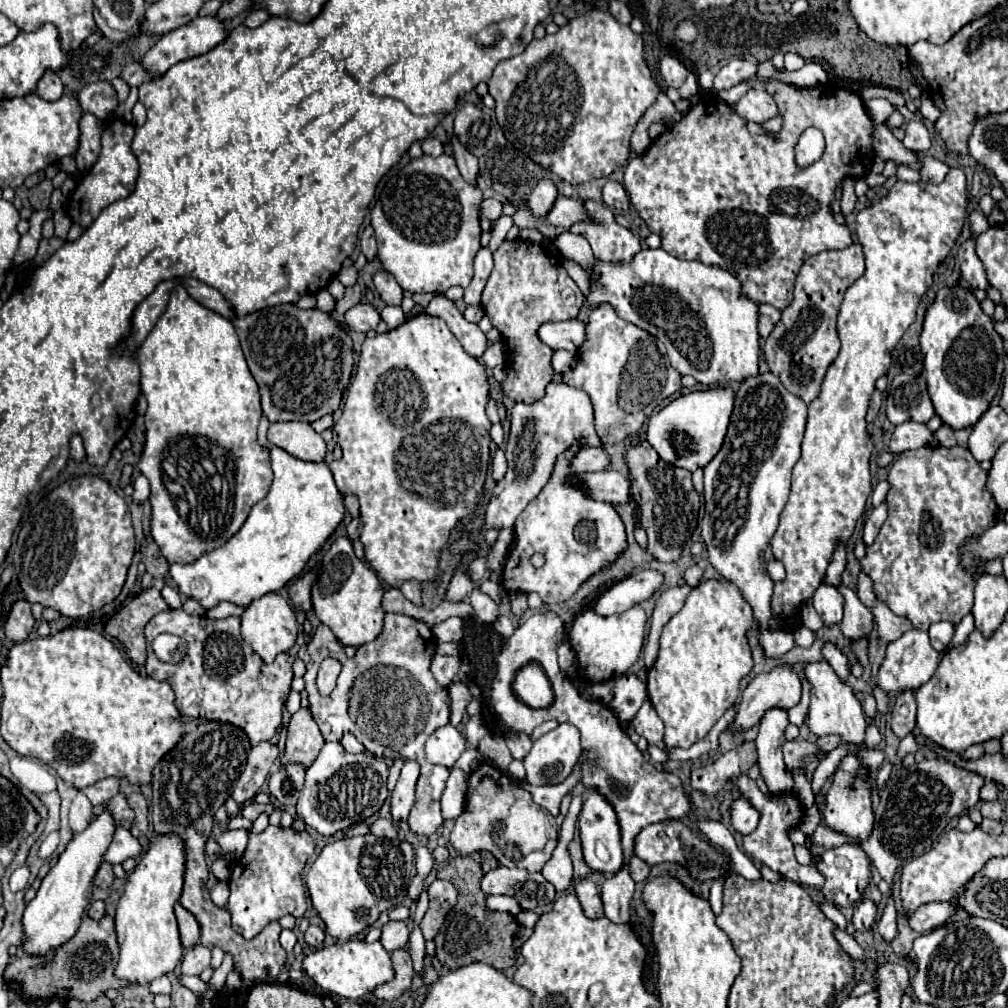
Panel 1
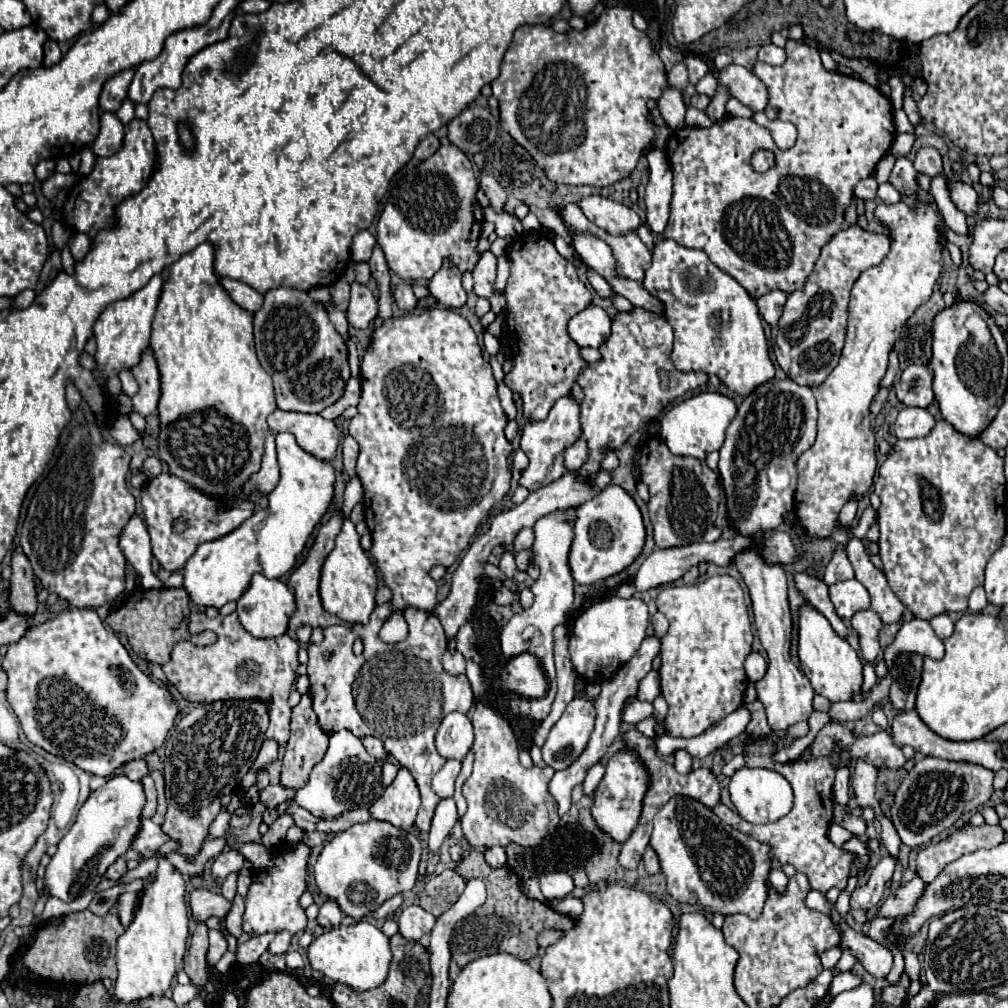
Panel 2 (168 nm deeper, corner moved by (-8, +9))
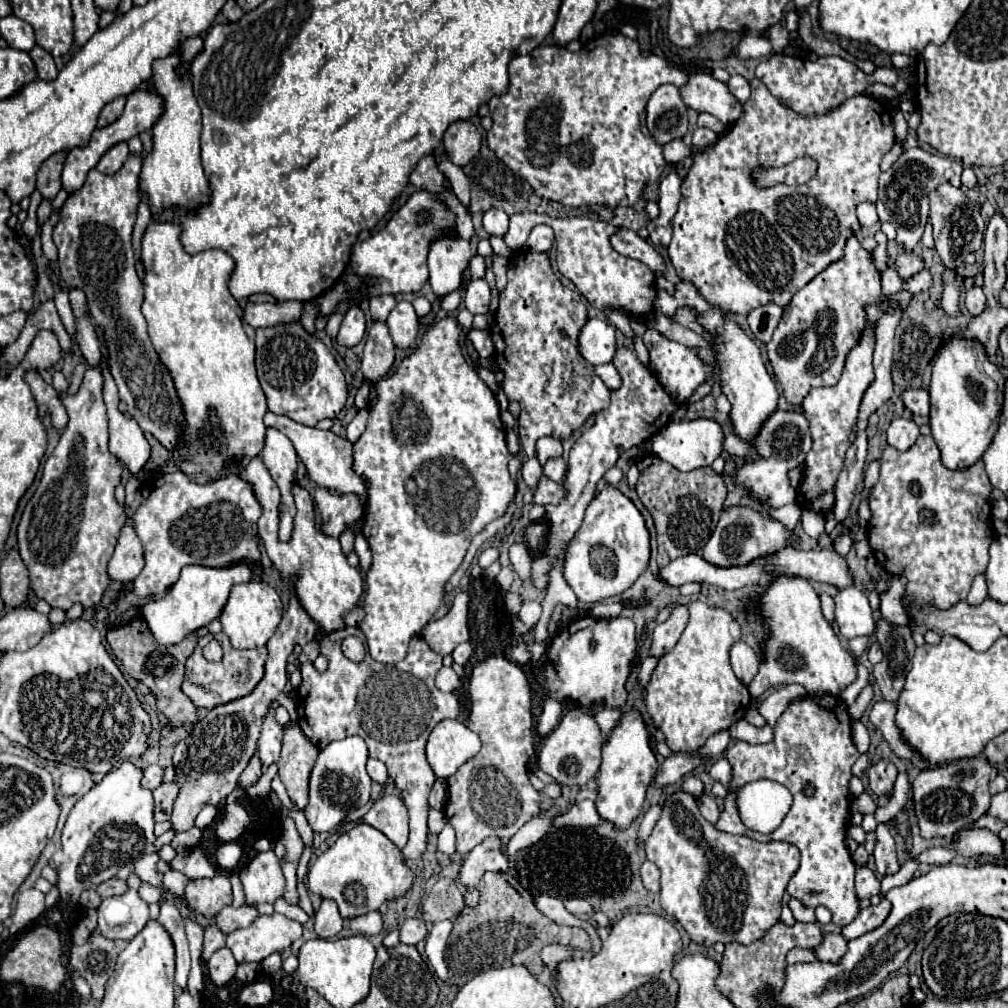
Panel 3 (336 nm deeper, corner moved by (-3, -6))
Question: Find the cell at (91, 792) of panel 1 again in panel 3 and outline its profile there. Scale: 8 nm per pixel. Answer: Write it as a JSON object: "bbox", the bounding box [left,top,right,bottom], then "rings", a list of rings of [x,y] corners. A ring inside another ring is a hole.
{"bbox":[141,765,163,789],"rings":[[[157,765],[145,767],[145,769],[143,769],[143,779],[141,779],[143,787],[147,787],[147,789],[159,787],[159,785],[161,785],[161,775],[163,775],[163,769],[161,769],[161,767],[157,767]]]}

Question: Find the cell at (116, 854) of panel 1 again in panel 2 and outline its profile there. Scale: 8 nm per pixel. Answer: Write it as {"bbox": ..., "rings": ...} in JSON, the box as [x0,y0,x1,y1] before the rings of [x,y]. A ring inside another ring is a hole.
{"bbox":[132,818,168,858],"rings":[[[144,818],[142,828],[140,828],[140,836],[136,836],[132,850],[136,850],[142,858],[150,858],[160,850],[160,846],[166,840],[168,840],[168,834],[162,830],[162,826],[154,824],[150,818]]]}

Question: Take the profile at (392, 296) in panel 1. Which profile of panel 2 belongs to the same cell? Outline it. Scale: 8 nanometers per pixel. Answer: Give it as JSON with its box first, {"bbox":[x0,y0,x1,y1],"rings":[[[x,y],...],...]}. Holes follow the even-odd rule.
{"bbox":[394,284,418,312],"rings":[[[400,284],[400,286],[396,286],[396,290],[394,290],[394,302],[396,302],[396,306],[398,306],[400,310],[404,310],[404,312],[412,312],[412,310],[416,308],[416,304],[418,304],[418,300],[416,300],[410,284]]]}

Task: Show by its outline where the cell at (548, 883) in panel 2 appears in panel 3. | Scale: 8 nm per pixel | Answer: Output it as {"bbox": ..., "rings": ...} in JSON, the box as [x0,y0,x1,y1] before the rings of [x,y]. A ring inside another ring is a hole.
{"bbox":[563,899,591,917],"rings":[[[565,899],[563,905],[567,907],[567,911],[571,911],[573,915],[577,917],[583,917],[583,915],[589,915],[591,913],[591,903],[587,899]]]}

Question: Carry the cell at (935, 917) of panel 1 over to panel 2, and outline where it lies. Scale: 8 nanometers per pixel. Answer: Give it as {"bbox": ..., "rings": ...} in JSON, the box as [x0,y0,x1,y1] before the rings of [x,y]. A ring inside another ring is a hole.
{"bbox":[872,876,924,918],"rings":[[[914,876],[908,884],[902,884],[892,890],[892,894],[882,902],[882,906],[872,914],[872,918],[900,918],[912,912],[920,892],[924,892],[924,882],[920,876]]]}

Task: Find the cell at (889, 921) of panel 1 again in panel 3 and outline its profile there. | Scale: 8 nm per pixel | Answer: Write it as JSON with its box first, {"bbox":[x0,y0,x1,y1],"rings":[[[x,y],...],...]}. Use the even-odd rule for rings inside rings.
{"bbox":[913,757,995,839],"rings":[[[985,757],[959,759],[949,765],[939,765],[935,769],[921,771],[913,785],[913,807],[923,839],[933,837],[953,837],[959,829],[971,825],[989,809],[989,781],[995,767]]]}

